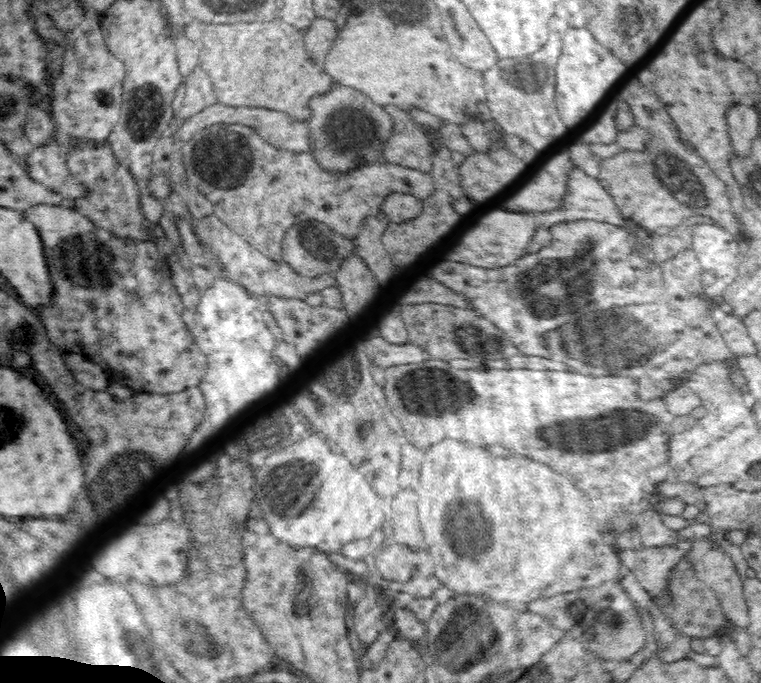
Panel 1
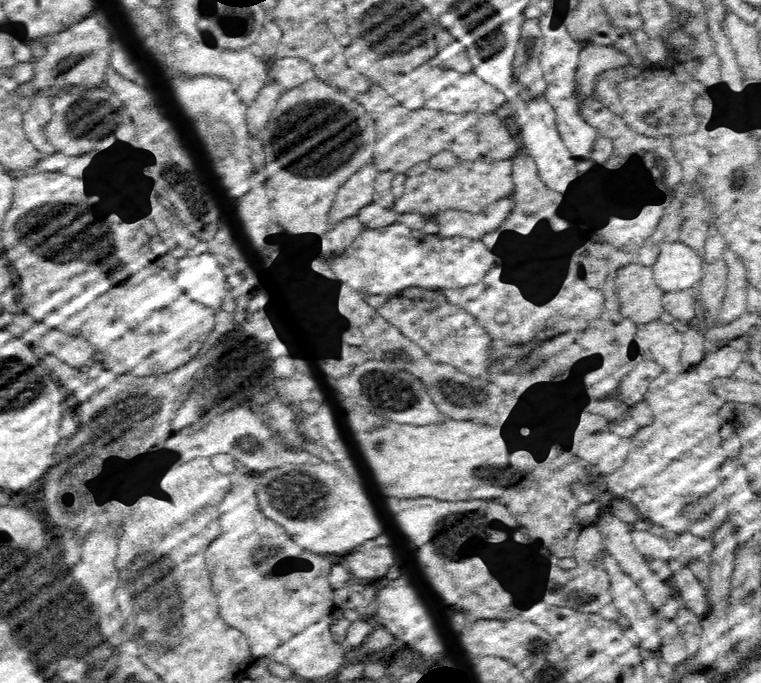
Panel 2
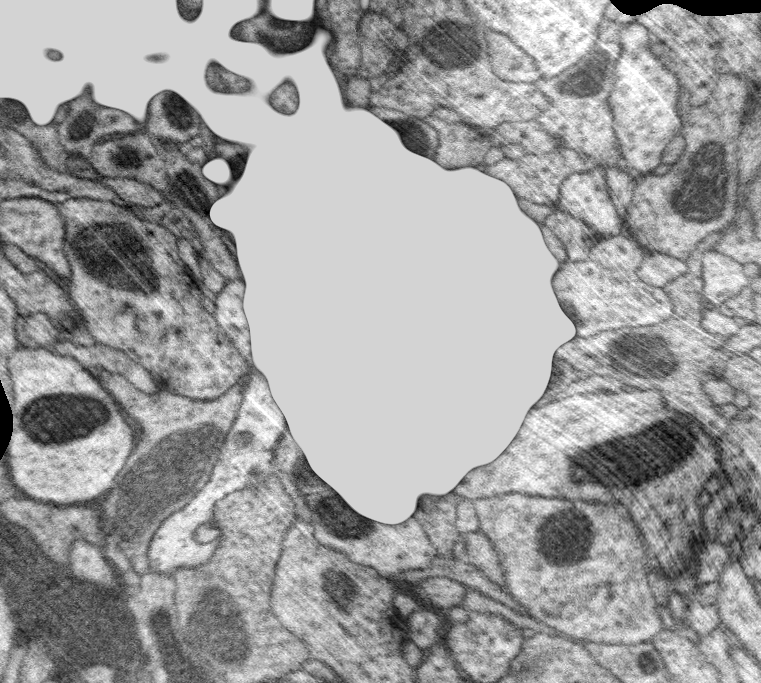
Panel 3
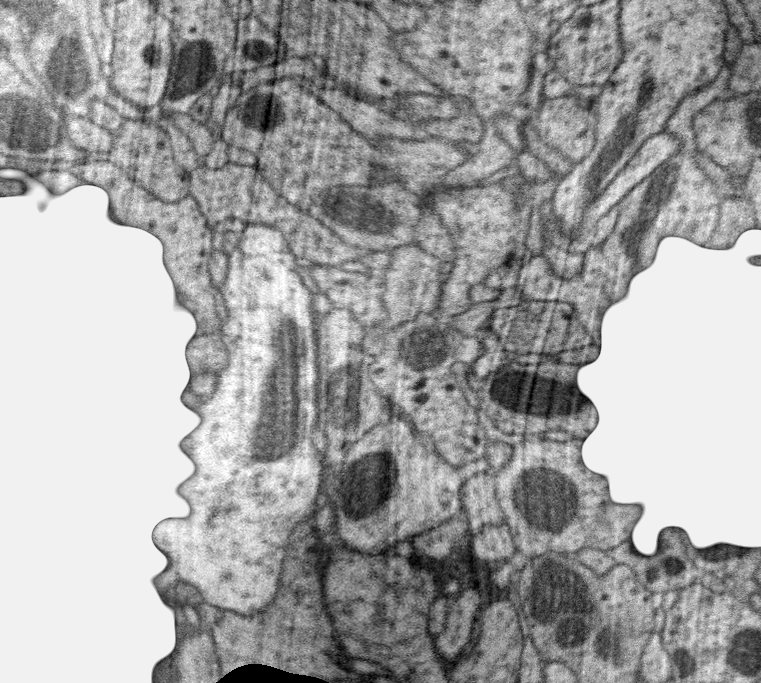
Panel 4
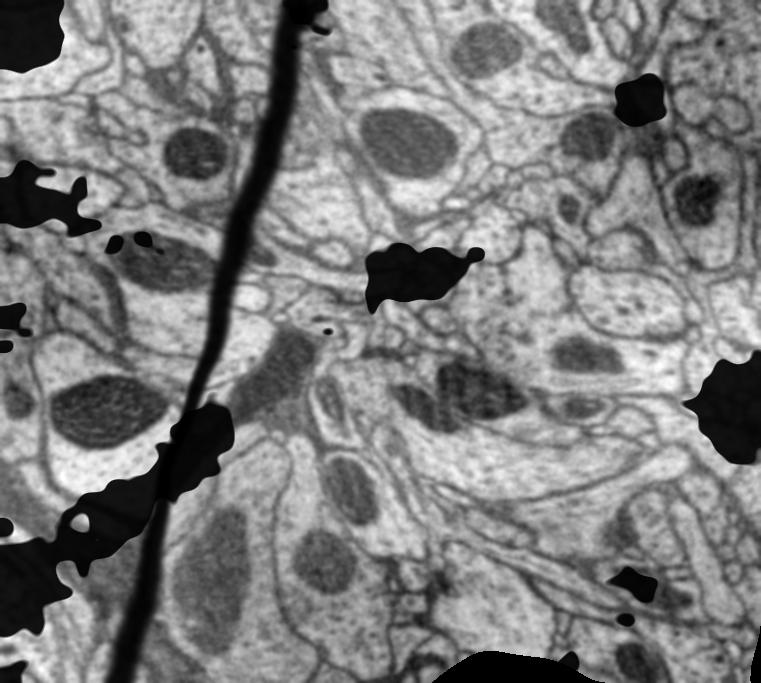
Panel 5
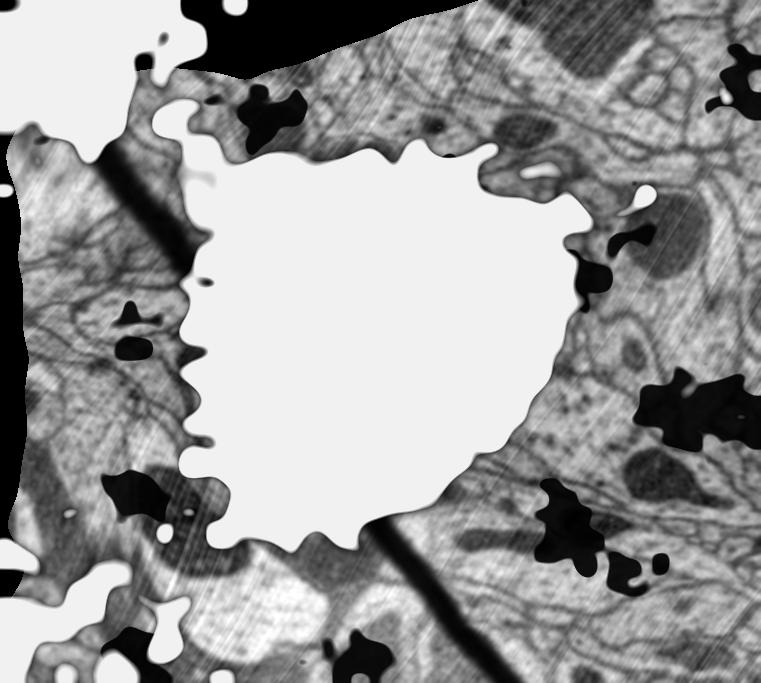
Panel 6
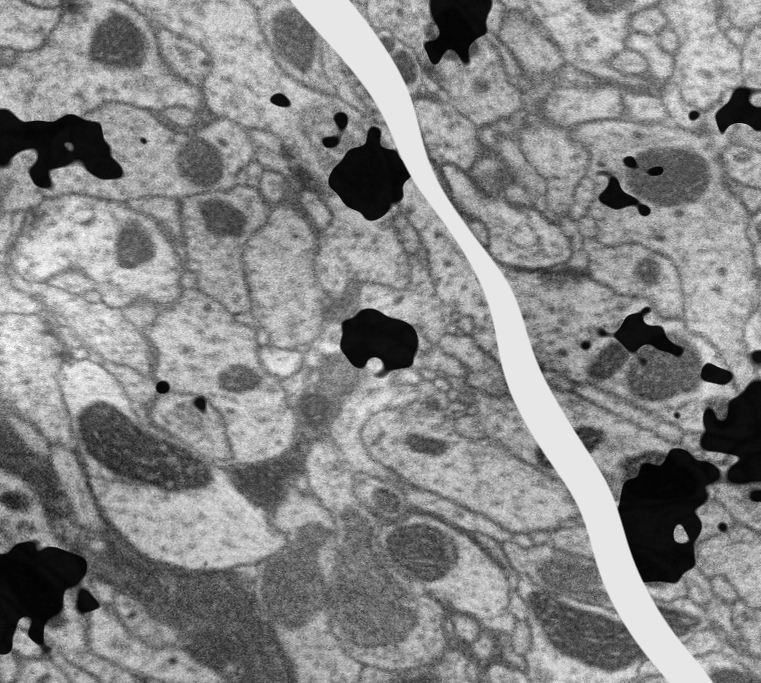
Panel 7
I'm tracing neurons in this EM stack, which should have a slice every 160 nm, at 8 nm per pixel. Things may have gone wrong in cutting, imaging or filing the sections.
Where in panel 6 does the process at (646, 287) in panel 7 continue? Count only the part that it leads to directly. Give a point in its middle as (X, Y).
(625, 352)

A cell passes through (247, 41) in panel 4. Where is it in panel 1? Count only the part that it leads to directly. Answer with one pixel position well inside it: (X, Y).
(199, 91)

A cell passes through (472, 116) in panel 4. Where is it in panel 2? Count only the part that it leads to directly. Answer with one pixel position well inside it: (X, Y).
(404, 138)

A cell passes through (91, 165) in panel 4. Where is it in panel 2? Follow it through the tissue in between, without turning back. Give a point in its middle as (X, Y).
(81, 262)

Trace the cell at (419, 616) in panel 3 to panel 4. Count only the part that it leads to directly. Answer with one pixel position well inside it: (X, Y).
(466, 609)

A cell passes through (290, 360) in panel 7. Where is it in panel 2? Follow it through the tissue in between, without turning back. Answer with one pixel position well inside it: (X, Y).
(199, 275)

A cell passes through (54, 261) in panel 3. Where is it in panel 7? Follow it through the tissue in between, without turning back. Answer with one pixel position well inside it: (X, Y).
(125, 253)

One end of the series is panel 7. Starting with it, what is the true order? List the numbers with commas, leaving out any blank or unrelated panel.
7, 6, 5, 2, 3, 1, 4

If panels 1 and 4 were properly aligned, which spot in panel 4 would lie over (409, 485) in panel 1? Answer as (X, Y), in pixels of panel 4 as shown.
(509, 476)

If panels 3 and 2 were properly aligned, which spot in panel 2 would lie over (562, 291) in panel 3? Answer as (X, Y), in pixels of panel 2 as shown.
(475, 294)

